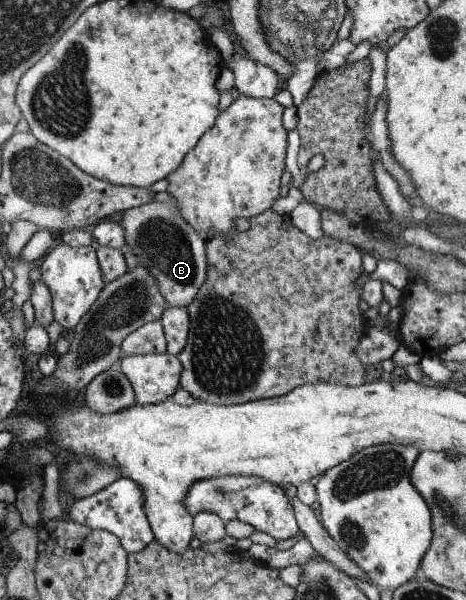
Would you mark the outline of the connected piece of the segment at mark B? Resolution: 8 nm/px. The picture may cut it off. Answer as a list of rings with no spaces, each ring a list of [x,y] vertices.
[[[173,201],[151,202],[125,210],[118,224],[126,232],[125,245],[133,252],[137,264],[143,264],[147,272],[157,280],[159,294],[170,307],[186,307],[194,300],[207,276],[207,258],[204,240],[177,214]]]

